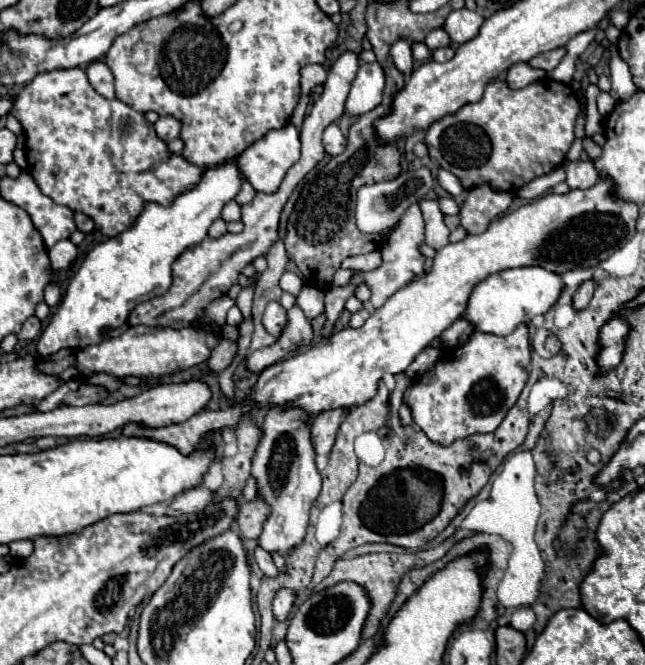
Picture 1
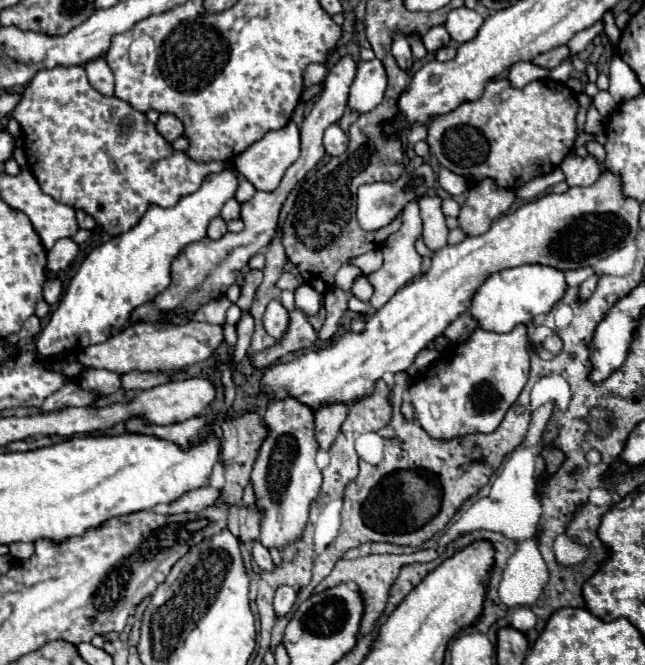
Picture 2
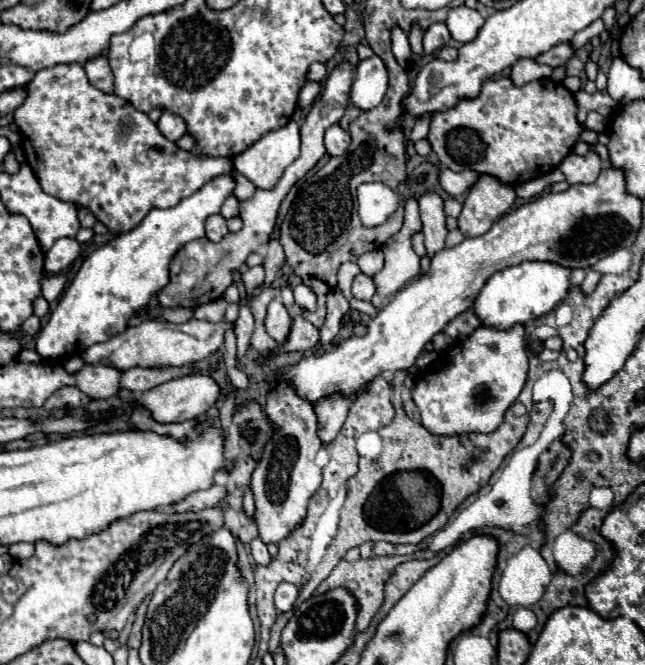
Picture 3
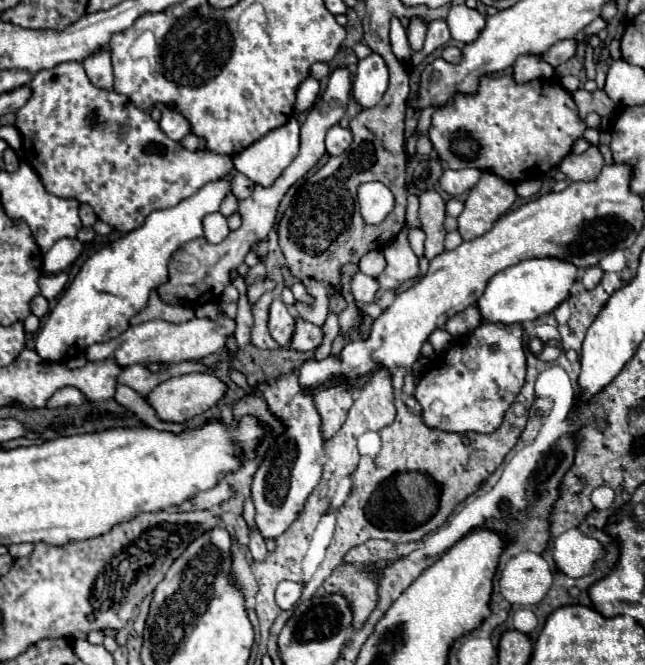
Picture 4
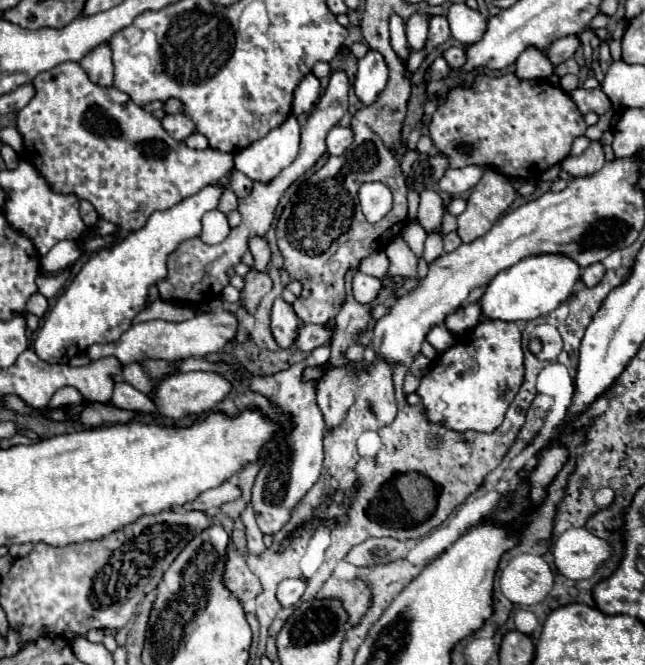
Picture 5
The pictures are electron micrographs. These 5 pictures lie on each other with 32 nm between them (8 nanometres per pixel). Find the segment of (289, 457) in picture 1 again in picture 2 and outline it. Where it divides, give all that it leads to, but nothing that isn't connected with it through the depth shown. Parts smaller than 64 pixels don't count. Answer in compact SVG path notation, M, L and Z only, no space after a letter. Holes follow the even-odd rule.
M270 400L264 414L264 426L268 436L264 438L252 468L252 484L256 498L268 512L264 512L264 524L260 544L264 548L286 548L296 542L308 522L308 510L320 492L322 474L314 462L316 440L312 440L312 412L296 400Z

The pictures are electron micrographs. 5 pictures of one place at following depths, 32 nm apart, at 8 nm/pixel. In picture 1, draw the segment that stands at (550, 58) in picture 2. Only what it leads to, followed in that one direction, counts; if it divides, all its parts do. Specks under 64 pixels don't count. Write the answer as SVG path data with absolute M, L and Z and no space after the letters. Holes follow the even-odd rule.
M544 52L544 56L534 56L532 60L528 60L528 64L530 64L532 68L550 72L550 70L554 70L554 68L560 64L560 60L562 60L564 54L566 54L566 52Z

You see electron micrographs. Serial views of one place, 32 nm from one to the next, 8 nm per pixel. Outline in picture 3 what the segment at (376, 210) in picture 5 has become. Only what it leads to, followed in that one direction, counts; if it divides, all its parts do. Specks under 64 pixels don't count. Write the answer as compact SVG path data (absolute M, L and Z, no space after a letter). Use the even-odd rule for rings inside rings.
M384 182L362 184L358 188L358 216L366 228L384 224L400 206L400 196Z

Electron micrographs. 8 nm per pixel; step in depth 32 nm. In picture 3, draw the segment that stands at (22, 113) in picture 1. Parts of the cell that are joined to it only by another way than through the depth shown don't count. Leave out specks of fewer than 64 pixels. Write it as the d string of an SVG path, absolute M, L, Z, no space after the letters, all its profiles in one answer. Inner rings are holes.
M60 64L36 72L26 86L26 100L14 110L14 122L22 134L26 162L34 170L42 190L62 202L72 202L78 208L90 210L112 234L130 232L152 208L176 206L182 198L200 190L212 176L234 170L228 158L198 158L176 148L144 112L132 108L132 104L114 94L96 90L88 82L82 64Z

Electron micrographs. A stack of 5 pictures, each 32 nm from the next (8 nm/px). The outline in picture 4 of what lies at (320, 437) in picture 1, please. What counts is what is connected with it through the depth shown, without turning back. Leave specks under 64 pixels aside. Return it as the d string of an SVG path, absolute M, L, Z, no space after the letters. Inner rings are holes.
M328 388L328 392L320 392L320 396L316 396L314 404L322 418L322 438L330 440L346 420L346 414L352 406L352 392Z

